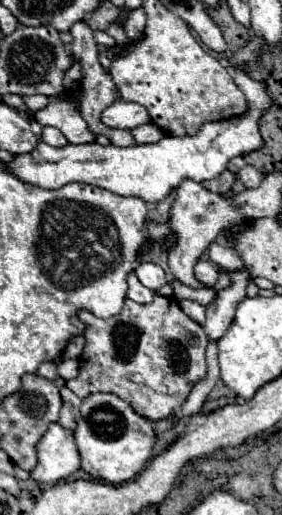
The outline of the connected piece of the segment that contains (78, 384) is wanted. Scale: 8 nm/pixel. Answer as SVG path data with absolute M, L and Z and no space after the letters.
M154 292L150 304L138 304L130 298L124 310L114 318L96 318L90 312L80 312L86 324L86 344L78 358L80 374L66 386L80 398L96 392L110 392L126 400L136 414L150 422L172 416L192 386L206 376L204 352L208 338L198 322L186 316L174 296Z

